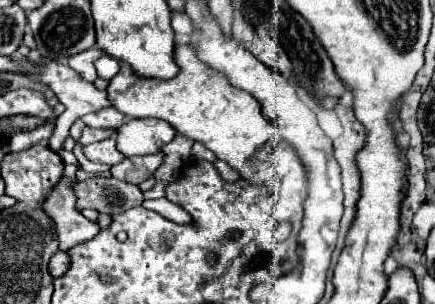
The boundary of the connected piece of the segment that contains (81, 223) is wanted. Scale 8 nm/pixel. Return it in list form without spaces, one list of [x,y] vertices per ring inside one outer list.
[[[71,164],[64,166],[64,179],[58,181],[58,185],[46,195],[42,201],[44,213],[54,221],[56,233],[58,233],[58,247],[62,251],[68,251],[80,241],[92,239],[100,227],[86,219],[76,209],[76,197],[72,191],[72,185],[76,181],[77,167]]]

